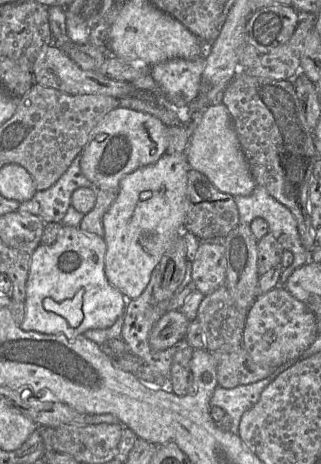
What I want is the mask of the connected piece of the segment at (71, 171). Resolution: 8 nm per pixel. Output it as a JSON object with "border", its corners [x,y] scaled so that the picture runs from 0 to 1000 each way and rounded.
{"border":[[[246,330],[162,401],[140,409],[115,409],[93,431],[62,440],[53,457],[118,466],[140,483],[190,481],[221,444],[227,414],[249,403],[290,401],[252,371],[249,343]]]}

